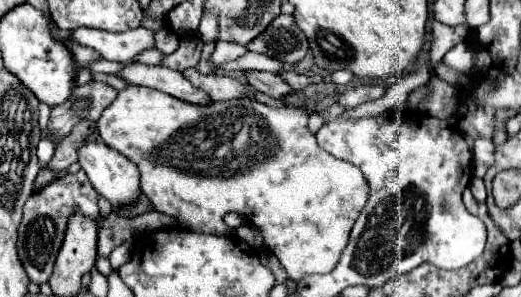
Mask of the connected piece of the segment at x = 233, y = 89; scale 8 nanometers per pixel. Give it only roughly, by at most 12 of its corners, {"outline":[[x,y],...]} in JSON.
{"outline":[[197,69],[183,75],[213,101],[239,99],[243,83],[225,75],[203,75]]}

